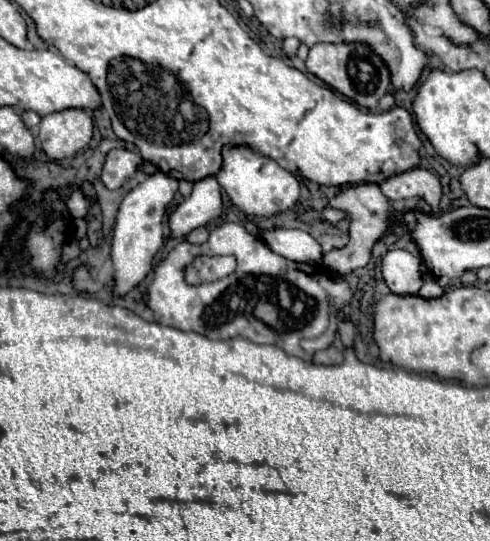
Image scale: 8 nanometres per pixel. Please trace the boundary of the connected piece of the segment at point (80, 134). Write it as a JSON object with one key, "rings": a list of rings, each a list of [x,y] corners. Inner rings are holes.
{"rings":[[[64,109],[50,113],[40,121],[42,149],[50,159],[76,155],[92,139],[92,117],[84,109]]]}

